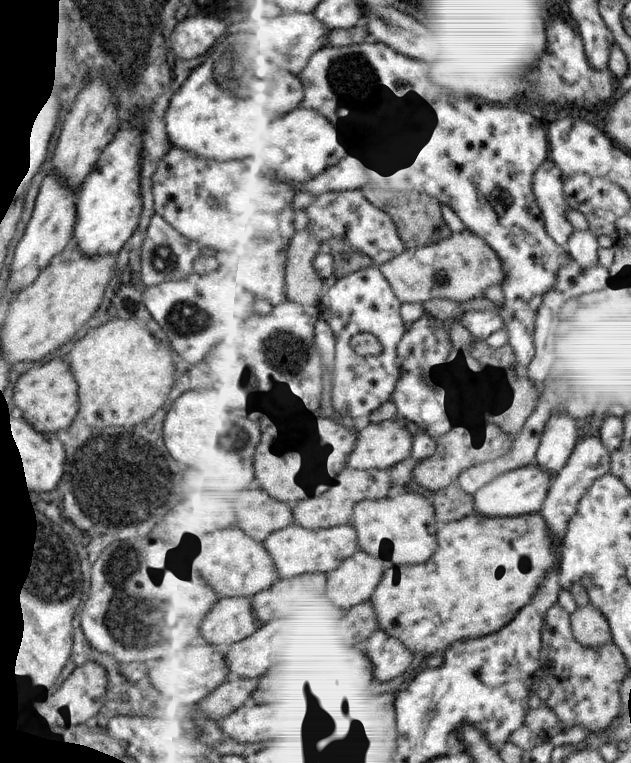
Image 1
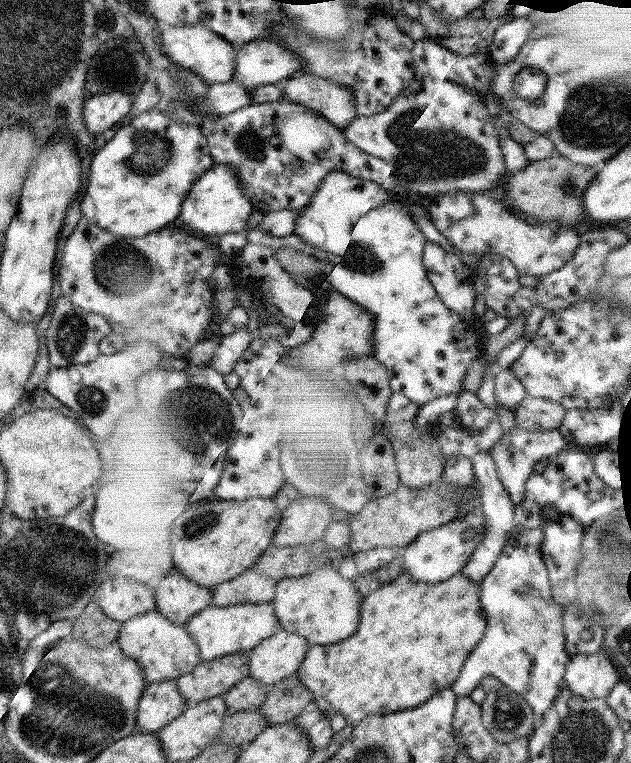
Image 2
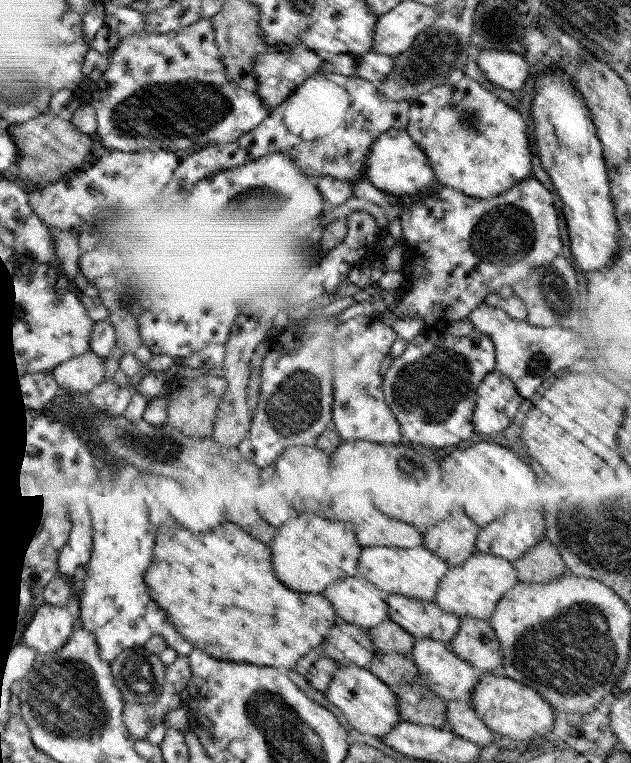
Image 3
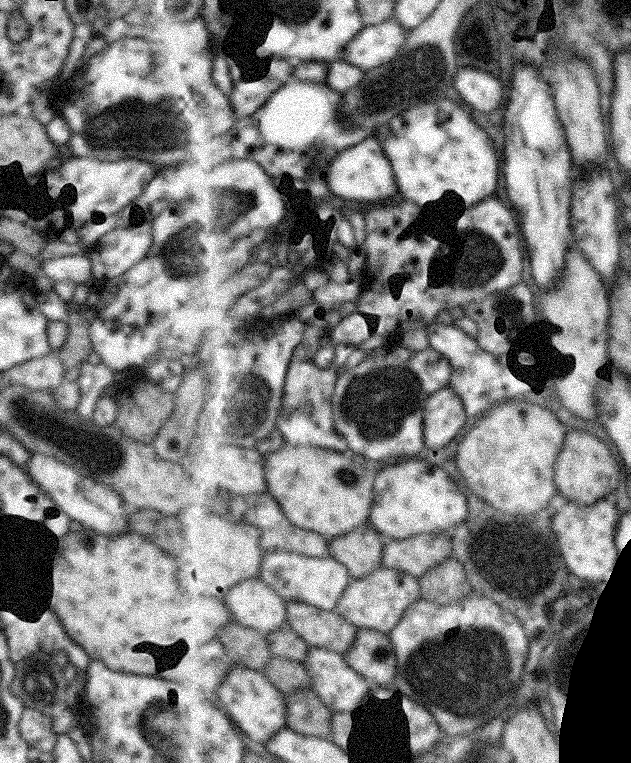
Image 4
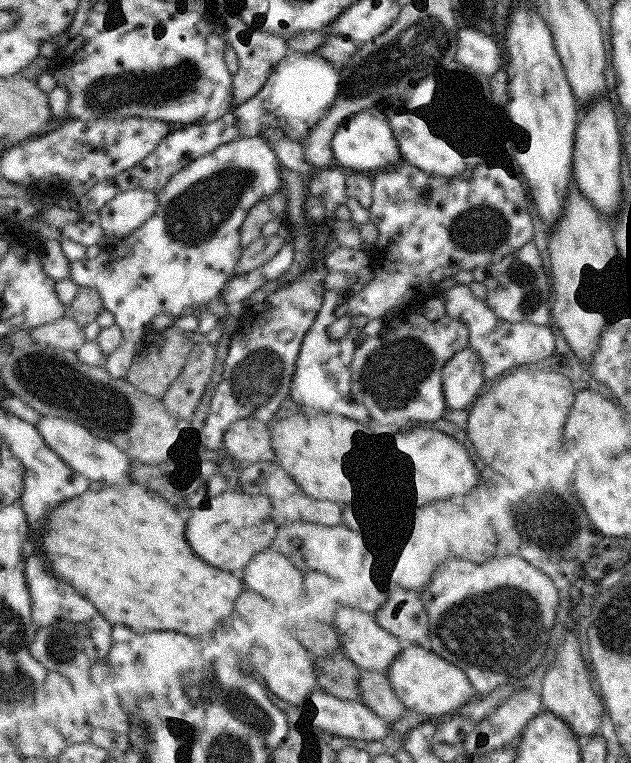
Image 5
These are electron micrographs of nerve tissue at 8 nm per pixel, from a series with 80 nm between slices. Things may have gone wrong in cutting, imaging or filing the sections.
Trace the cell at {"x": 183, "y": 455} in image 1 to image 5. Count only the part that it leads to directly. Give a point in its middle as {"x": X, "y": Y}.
{"x": 422, "y": 466}

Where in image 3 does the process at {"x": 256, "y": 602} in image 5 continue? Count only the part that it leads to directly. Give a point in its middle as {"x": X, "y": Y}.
{"x": 349, "y": 645}

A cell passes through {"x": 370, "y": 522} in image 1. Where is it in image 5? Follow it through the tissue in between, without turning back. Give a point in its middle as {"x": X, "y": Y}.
{"x": 227, "y": 532}

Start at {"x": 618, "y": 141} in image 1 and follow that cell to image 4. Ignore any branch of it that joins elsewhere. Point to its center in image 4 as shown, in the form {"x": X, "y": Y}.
{"x": 18, "y": 146}

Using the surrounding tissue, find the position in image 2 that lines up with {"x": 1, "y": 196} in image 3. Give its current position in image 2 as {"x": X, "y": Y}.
{"x": 604, "y": 235}

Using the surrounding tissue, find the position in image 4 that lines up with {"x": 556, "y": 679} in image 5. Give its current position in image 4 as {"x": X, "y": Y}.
{"x": 516, "y": 718}

